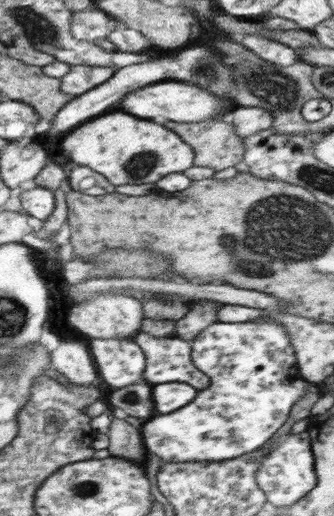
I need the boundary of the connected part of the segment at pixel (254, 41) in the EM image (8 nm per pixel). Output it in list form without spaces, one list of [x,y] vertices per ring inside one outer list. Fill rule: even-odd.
[[[242,35],[242,45],[246,49],[250,49],[254,55],[258,55],[260,59],[272,63],[272,65],[280,65],[282,67],[292,65],[297,59],[290,47],[284,47],[280,43],[268,41],[264,35]]]

